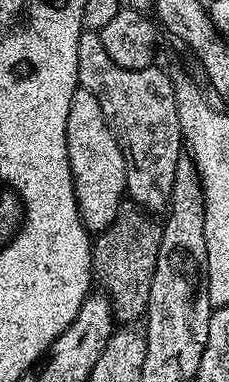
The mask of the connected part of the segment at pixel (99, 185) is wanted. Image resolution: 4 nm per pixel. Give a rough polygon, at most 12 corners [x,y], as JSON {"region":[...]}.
{"region":[[76,88],[65,139],[83,226],[125,201],[125,155],[93,91]]}

